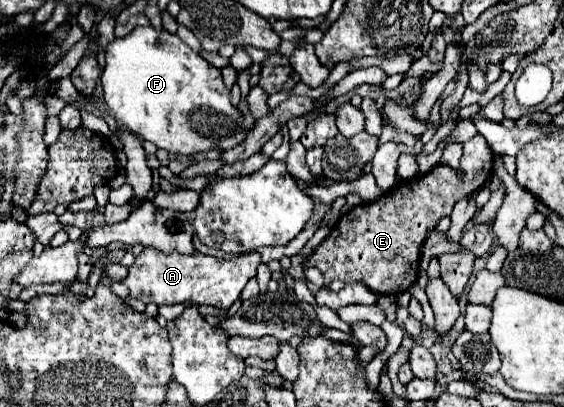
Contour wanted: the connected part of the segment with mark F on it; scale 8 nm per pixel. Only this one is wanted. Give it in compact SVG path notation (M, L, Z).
M151 25L135 27L129 35L113 39L107 45L101 85L105 105L123 129L171 153L193 155L199 151L207 151L211 147L231 149L245 137L239 109L231 105L231 95L221 79L221 71L207 63L201 55L193 53L177 35L165 29L157 31Z

